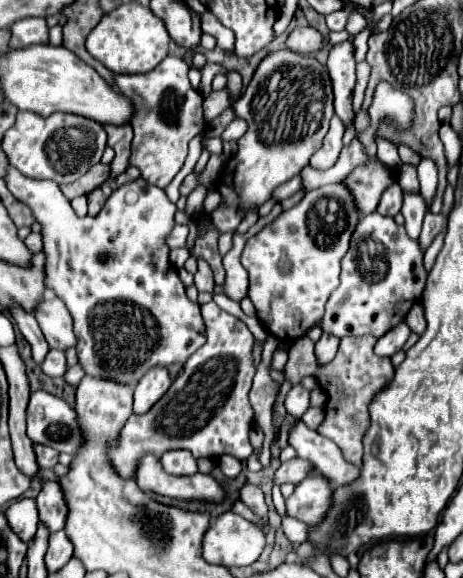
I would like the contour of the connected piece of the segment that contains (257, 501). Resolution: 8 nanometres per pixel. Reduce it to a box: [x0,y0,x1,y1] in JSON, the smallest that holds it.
[240,484,268,520]

